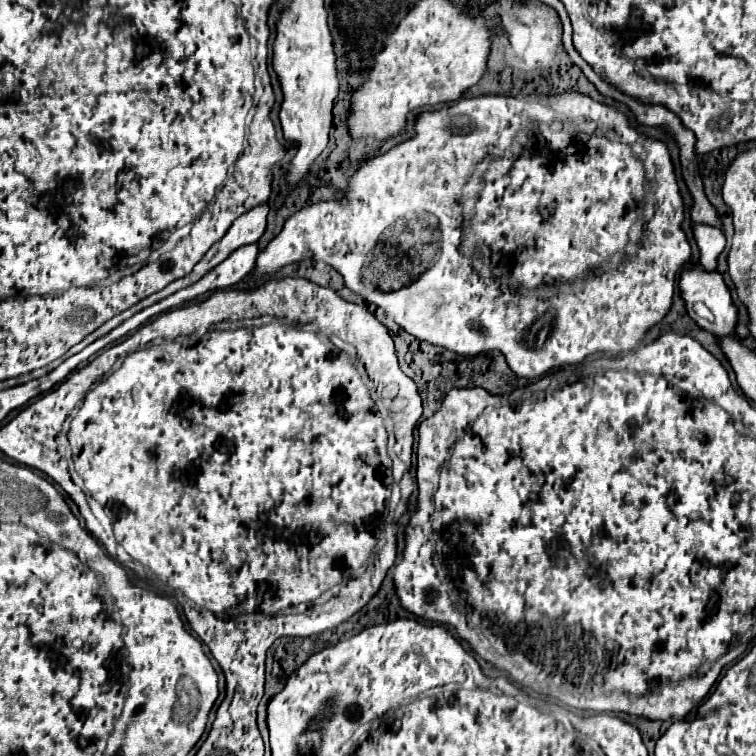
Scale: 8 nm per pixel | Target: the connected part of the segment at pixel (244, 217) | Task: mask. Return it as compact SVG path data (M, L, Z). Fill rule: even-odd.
M267 202L251 208L245 214L241 214L235 220L235 224L231 224L229 232L211 250L207 250L207 254L203 256L203 260L199 260L199 264L191 270L191 274L187 274L183 280L175 280L175 284L169 284L167 288L163 288L163 292L155 292L155 296L147 296L147 300L141 300L139 304L131 306L127 310L127 314L131 316L131 312L139 312L139 310L163 300L165 296L169 296L169 294L173 294L173 292L197 282L205 272L209 272L219 262L223 262L233 250L237 250L239 246L257 242L263 236L265 228L267 228L267 214L269 214L269 204Z

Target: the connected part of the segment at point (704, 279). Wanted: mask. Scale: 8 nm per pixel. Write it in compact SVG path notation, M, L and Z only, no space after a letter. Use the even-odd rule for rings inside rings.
M703 268L685 270L685 272L681 274L679 288L681 288L683 300L687 302L687 314L689 314L703 330L707 330L709 334L713 334L715 338L725 338L725 336L737 338L735 326L737 326L737 320L739 320L739 310L737 310L737 306L733 304L733 300L731 300L731 290L729 290L729 286L725 284L725 280L723 280L723 276L721 276L719 272L705 272ZM697 302L703 302L703 304L711 310L713 320L705 320L705 318L699 318L699 316L697 316L697 312L695 312L695 304L697 304Z

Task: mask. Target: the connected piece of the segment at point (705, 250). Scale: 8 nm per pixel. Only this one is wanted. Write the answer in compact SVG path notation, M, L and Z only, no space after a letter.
M693 224L695 240L701 250L701 264L705 270L717 270L717 258L725 250L725 234L713 226Z

